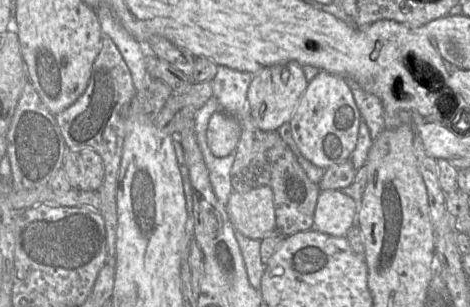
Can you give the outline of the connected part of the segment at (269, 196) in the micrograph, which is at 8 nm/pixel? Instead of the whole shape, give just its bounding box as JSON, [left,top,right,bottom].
[226,186,276,240]

